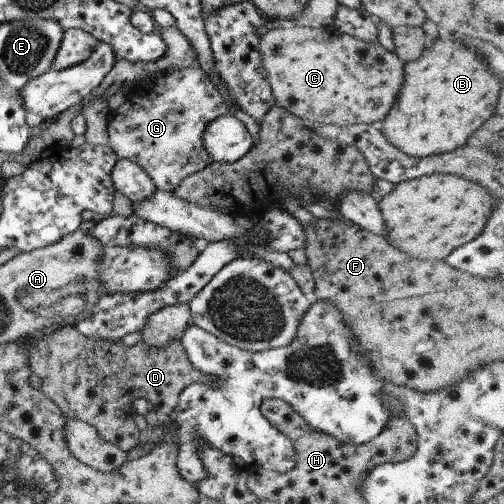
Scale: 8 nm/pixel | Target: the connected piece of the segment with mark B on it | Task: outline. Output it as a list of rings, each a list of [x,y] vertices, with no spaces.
[[[451,34],[446,39],[437,39],[429,49],[425,49],[421,56],[415,61],[410,61],[402,66],[402,86],[397,92],[395,100],[393,100],[393,105],[389,112],[386,113],[383,122],[381,122],[380,132],[384,135],[385,140],[388,144],[391,144],[394,148],[397,148],[400,152],[403,152],[406,156],[412,158],[424,158],[432,155],[444,154],[447,152],[452,152],[457,148],[463,147],[465,144],[470,142],[470,137],[475,130],[477,130],[490,116],[494,114],[494,109],[496,106],[496,101],[499,95],[500,84],[496,77],[492,76],[492,73],[486,68],[484,61],[470,49],[464,48],[460,44],[459,38],[455,38]]]

